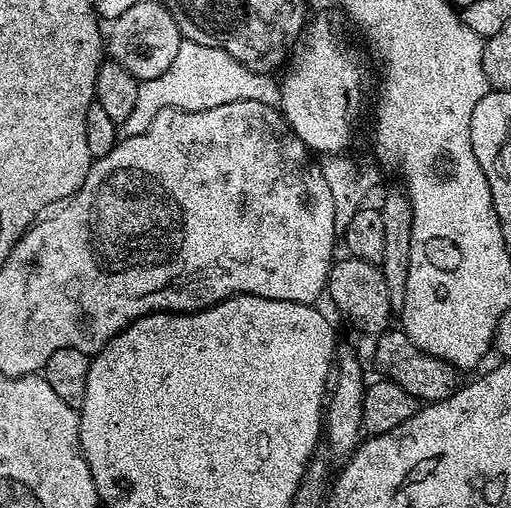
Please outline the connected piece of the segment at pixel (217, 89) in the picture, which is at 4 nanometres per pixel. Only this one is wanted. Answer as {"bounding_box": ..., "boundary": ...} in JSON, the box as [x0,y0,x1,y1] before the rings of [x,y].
{"bounding_box":[120,40,282,138],"boundary":[[[183,40],[167,70],[147,82],[139,81],[136,105],[132,108],[128,120],[120,124],[121,137],[131,138],[143,134],[152,124],[156,112],[164,108],[207,110],[240,100],[256,100],[260,104],[277,107],[282,101],[282,92],[279,83],[272,79],[270,74],[257,74],[255,70],[243,66],[220,48]]]}

